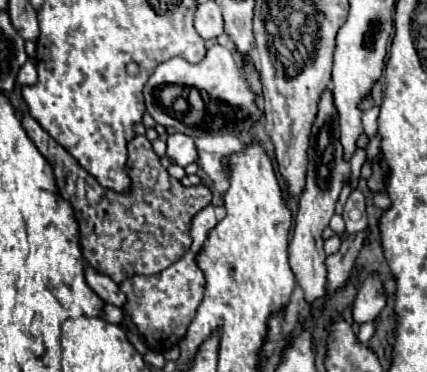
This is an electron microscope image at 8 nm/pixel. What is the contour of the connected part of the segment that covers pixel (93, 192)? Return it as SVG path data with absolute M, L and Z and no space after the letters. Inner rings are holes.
M25 115L23 127L41 155L51 163L61 195L73 205L81 227L83 255L89 267L111 277L119 285L133 275L161 273L185 255L191 247L191 219L211 203L211 189L205 185L185 187L179 179L173 179L159 163L159 155L153 151L147 137L137 135L127 147L127 173L133 187L129 193L121 195L103 189L33 117Z

